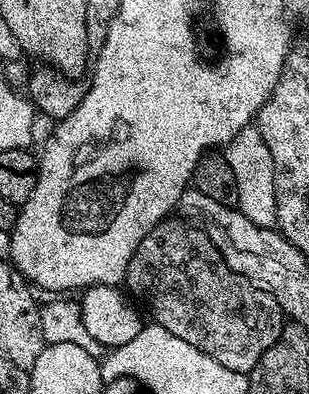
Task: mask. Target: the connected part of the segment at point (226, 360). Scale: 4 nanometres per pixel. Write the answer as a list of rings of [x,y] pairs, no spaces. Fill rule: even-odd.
[[[181,216],[156,224],[140,240],[140,248],[136,248],[128,264],[124,286],[150,309],[155,323],[224,364],[234,376],[249,375],[256,368],[260,356],[276,344],[284,325],[278,301],[264,288],[256,288],[244,275],[228,268],[207,234]]]

